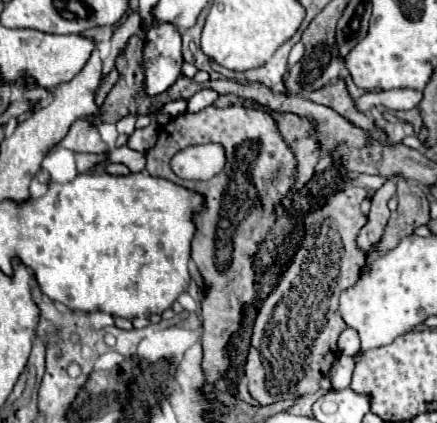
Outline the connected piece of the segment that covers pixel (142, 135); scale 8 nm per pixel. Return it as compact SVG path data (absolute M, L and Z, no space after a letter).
M152 120L146 128L136 130L136 132L130 136L128 146L130 146L132 150L136 150L136 152L148 152L148 150L154 146L156 138L158 138L158 124Z

